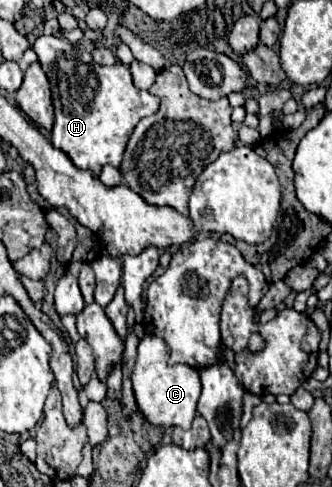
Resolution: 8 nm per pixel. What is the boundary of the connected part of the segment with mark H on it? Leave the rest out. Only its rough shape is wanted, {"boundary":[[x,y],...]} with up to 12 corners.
{"boundary":[[65,37],[33,43],[51,83],[53,147],[119,167],[160,99]]}

